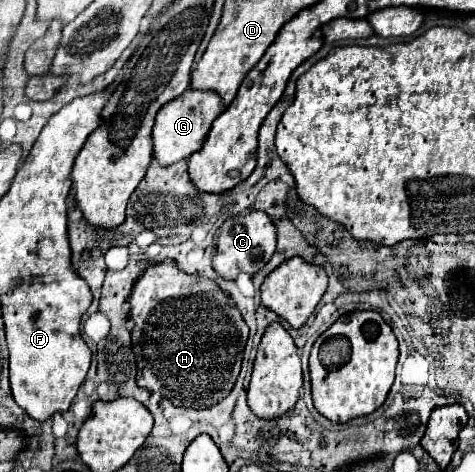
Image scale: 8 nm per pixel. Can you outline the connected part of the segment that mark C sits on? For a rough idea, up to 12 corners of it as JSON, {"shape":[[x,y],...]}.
{"shape":[[251,210],[219,228],[213,268],[255,274],[275,252],[275,224]]}

